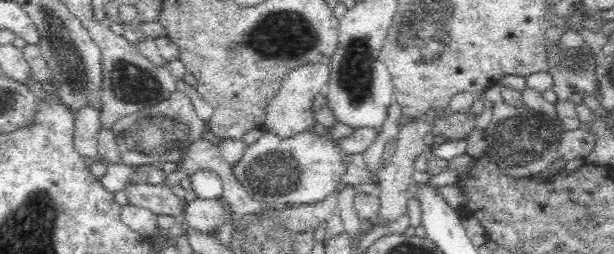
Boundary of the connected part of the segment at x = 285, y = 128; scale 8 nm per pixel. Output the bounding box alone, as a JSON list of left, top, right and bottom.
[264,63,329,139]

